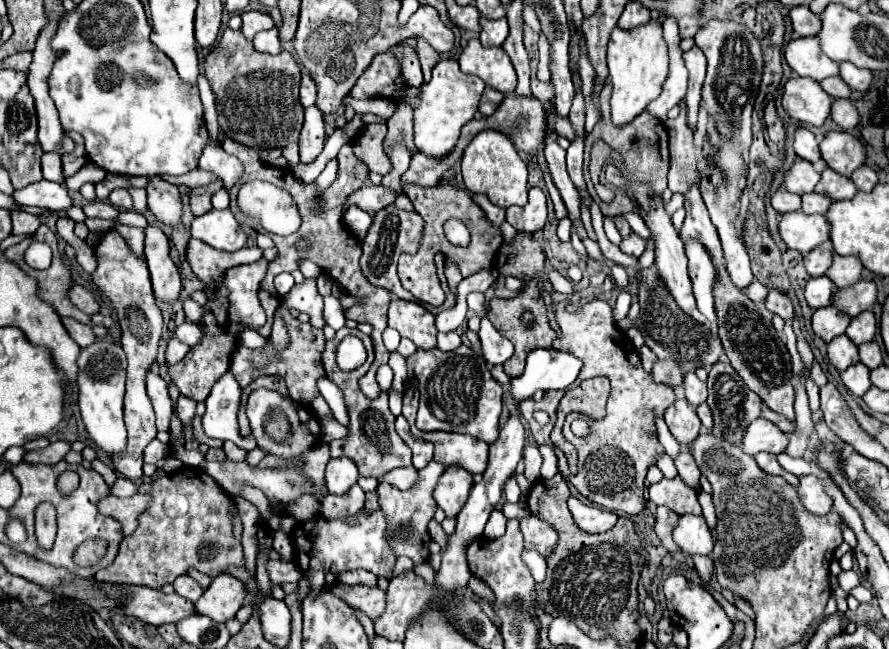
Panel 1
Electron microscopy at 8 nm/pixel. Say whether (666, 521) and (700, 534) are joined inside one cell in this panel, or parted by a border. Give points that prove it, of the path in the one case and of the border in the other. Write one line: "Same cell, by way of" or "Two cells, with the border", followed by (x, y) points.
Two cells, with the border (680, 517), (679, 523), (677, 524), (677, 527), (674, 529), (672, 537), (673, 540), (681, 547), (681, 551)

